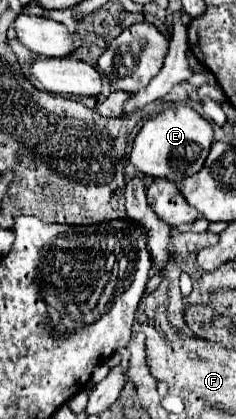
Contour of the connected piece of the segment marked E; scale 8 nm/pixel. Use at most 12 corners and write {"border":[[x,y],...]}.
{"border":[[191,106],[149,118],[131,164],[183,182],[203,168],[211,124]]}

